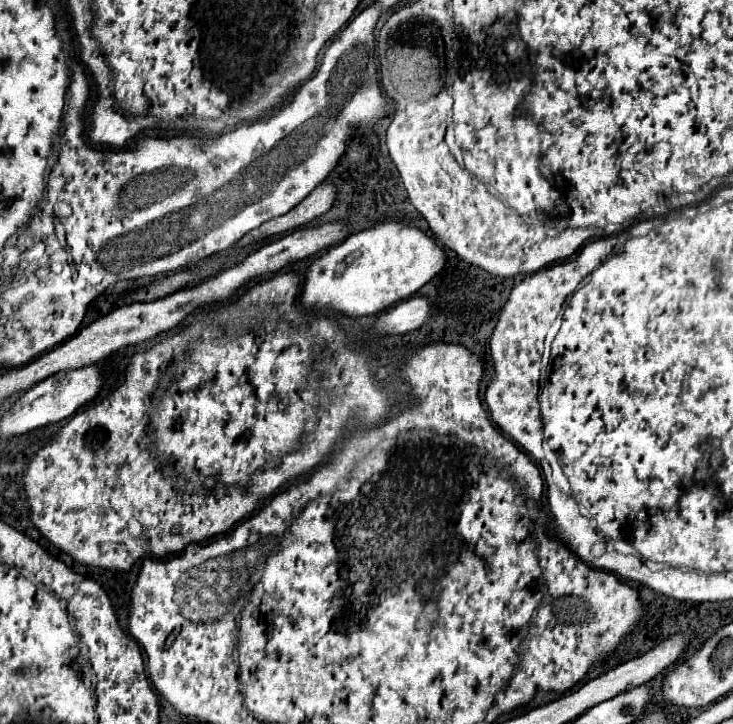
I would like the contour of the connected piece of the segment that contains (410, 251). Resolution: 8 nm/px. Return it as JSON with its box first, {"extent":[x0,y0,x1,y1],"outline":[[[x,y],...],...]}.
{"extent":[301,220,447,316],"outline":[[[385,220],[373,228],[351,234],[311,264],[303,282],[301,300],[311,308],[333,308],[349,316],[369,316],[411,298],[447,264],[437,242],[415,226]]]}

